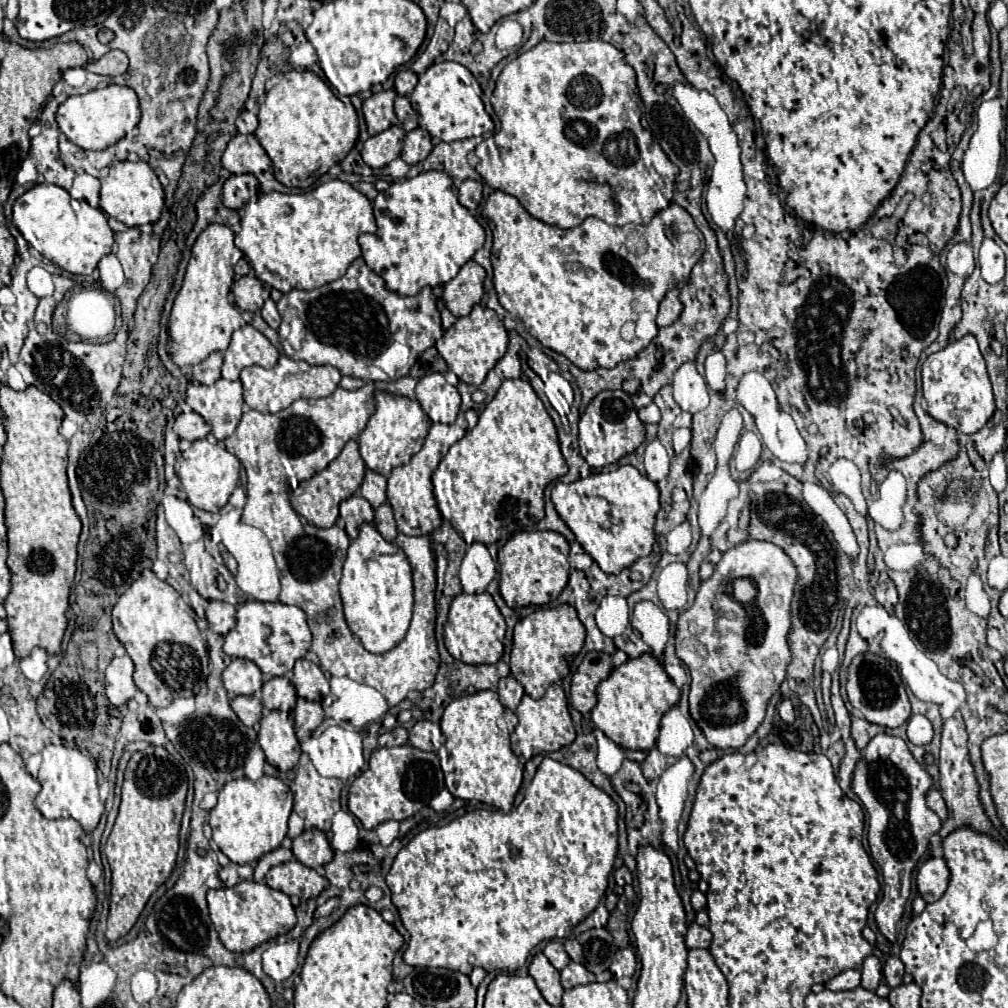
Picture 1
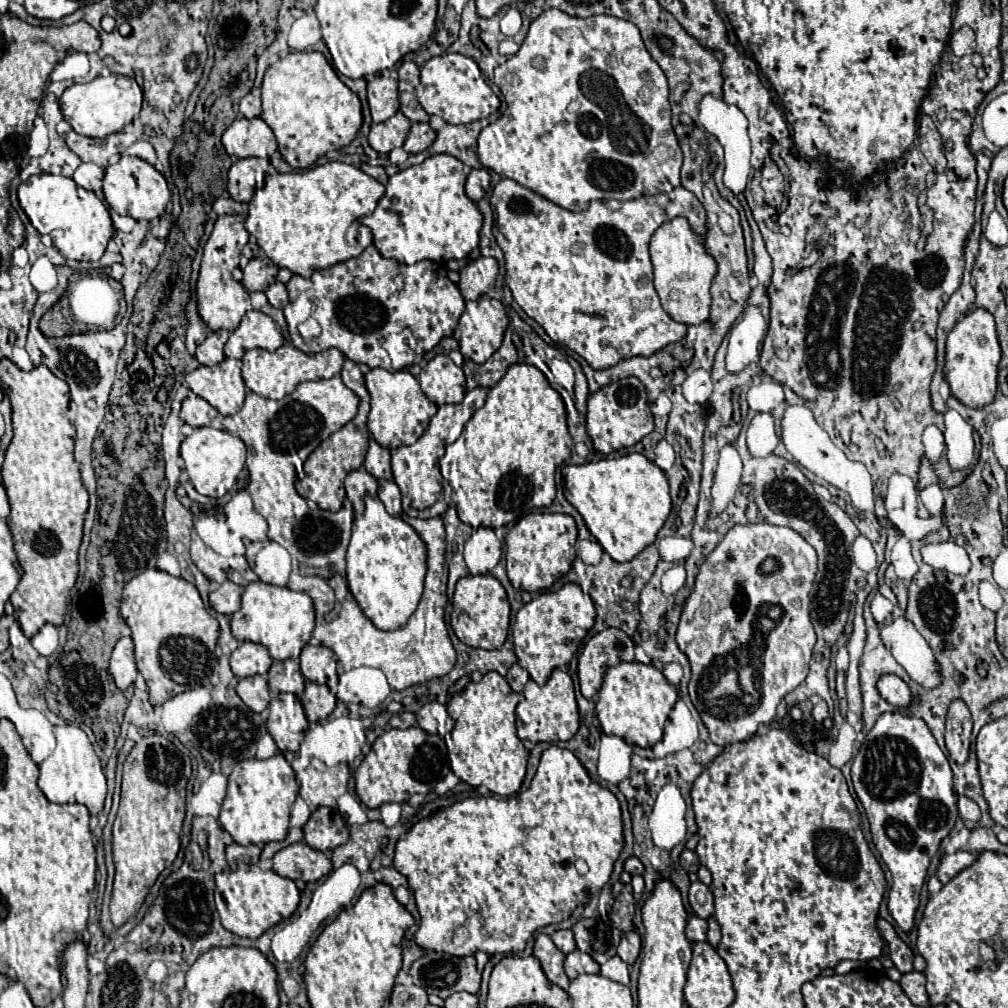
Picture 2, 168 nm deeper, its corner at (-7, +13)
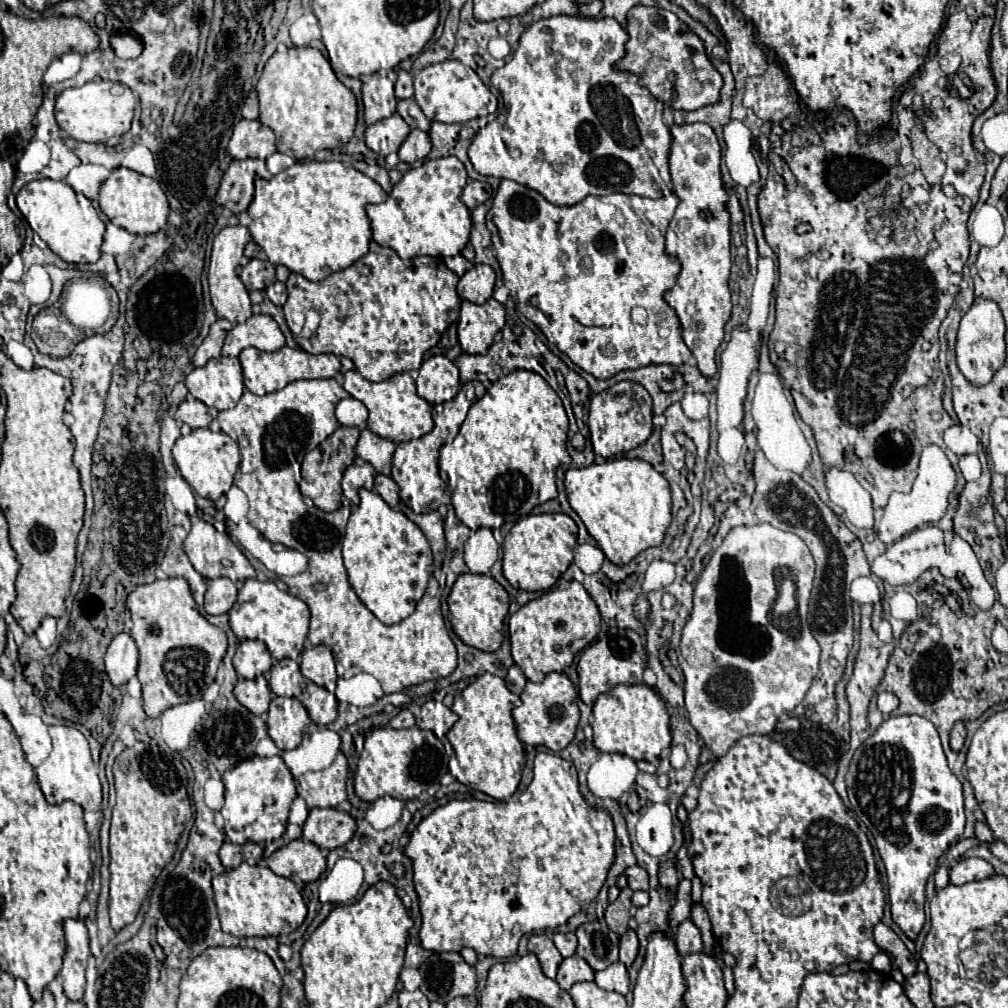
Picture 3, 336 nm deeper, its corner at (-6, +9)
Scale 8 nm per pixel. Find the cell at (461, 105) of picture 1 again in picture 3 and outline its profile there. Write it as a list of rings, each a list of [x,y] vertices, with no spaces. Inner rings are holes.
[[[456,59],[428,65],[414,75],[414,99],[430,121],[466,123],[476,117],[486,117],[496,111],[498,99],[488,91],[480,77]]]

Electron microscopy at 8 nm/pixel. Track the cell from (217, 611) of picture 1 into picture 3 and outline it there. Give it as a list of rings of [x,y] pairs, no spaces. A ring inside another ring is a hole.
[[[218,577],[208,583],[204,609],[208,615],[222,615],[232,609],[236,603],[236,585],[228,577]]]

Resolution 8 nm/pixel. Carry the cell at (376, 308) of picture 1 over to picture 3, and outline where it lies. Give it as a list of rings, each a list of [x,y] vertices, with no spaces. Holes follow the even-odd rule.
[[[370,241],[370,251],[362,259],[332,273],[324,281],[312,283],[298,273],[290,273],[284,315],[294,339],[304,351],[348,357],[364,379],[378,383],[394,373],[420,367],[424,353],[440,341],[448,325],[460,315],[456,285],[456,273],[440,257],[420,255],[400,259],[394,249]],[[308,309],[320,313],[320,325],[314,337],[304,339],[298,333],[302,331]]]

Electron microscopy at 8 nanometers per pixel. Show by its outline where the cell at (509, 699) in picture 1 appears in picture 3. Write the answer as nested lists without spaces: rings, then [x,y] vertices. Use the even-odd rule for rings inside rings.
[[[512,665],[512,667],[508,669],[506,685],[508,685],[508,689],[510,689],[512,693],[516,693],[516,695],[522,693],[522,689],[524,689],[524,685],[526,685],[526,677],[524,677],[522,669],[518,669],[518,665]]]

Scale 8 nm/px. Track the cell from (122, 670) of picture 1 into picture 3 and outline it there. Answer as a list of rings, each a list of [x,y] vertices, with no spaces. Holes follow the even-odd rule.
[[[118,633],[106,649],[104,663],[112,685],[120,687],[128,683],[138,671],[138,649],[134,639],[128,633]]]

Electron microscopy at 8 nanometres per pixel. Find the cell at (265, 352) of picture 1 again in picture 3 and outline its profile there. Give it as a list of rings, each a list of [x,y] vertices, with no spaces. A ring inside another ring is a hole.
[[[252,315],[244,323],[236,323],[226,335],[222,355],[238,357],[246,347],[260,351],[278,351],[284,347],[284,335],[270,315]]]

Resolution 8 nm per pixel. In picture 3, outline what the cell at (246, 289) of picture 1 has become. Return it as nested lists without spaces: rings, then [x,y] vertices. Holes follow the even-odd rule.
[[[250,259],[240,271],[240,279],[242,279],[242,283],[246,285],[248,291],[252,291],[252,289],[264,291],[268,285],[272,285],[276,281],[274,265],[270,261]]]

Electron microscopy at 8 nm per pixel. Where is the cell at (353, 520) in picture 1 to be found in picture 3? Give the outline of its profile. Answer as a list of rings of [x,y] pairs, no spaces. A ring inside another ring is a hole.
[[[354,463],[350,465],[346,471],[344,471],[344,477],[342,477],[342,491],[344,495],[352,501],[352,507],[356,507],[360,503],[358,499],[358,489],[360,487],[366,487],[366,489],[372,489],[372,483],[374,483],[374,467],[370,463]]]

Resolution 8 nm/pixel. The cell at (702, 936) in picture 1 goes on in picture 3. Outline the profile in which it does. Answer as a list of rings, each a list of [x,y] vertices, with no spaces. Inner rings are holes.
[[[686,919],[686,921],[682,921],[678,925],[678,931],[676,931],[674,939],[676,939],[676,947],[678,947],[680,955],[704,951],[702,939],[700,939],[700,931],[698,931],[698,927],[690,919]]]

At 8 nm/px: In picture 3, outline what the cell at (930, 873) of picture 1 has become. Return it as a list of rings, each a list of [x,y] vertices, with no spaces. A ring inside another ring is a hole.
[[[978,857],[960,859],[956,865],[950,867],[950,883],[964,885],[968,881],[982,881],[986,877],[994,877],[994,867]]]

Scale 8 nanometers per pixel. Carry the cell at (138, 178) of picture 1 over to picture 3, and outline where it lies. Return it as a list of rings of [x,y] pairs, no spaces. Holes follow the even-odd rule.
[[[124,167],[114,169],[110,173],[110,177],[102,183],[98,205],[100,205],[102,213],[114,225],[118,225],[134,235],[158,233],[166,225],[166,217],[168,217],[168,199],[164,195],[162,187],[158,185],[158,181],[144,177],[132,169],[124,169]]]

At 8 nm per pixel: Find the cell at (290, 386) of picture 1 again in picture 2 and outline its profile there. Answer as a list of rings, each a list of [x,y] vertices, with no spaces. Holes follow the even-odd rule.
[[[291,343],[281,345],[277,351],[269,353],[263,349],[251,349],[243,355],[243,379],[245,385],[267,399],[283,399],[295,391],[295,387],[303,381],[321,381],[321,379],[331,379],[341,373],[343,367],[343,353],[337,349],[327,349],[321,353],[303,353],[295,349]]]

